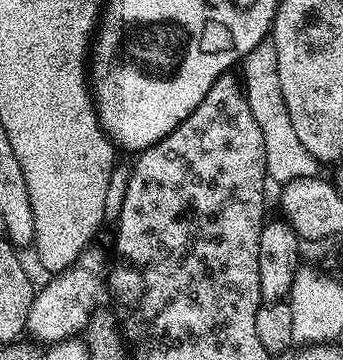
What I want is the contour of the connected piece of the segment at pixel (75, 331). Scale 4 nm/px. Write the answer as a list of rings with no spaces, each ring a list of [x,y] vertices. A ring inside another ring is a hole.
[[[79,263],[65,272],[51,276],[46,286],[39,288],[34,295],[34,302],[28,311],[25,332],[35,342],[55,343],[77,338],[85,330],[92,311],[99,304],[98,292],[103,292],[104,281],[90,265]]]

